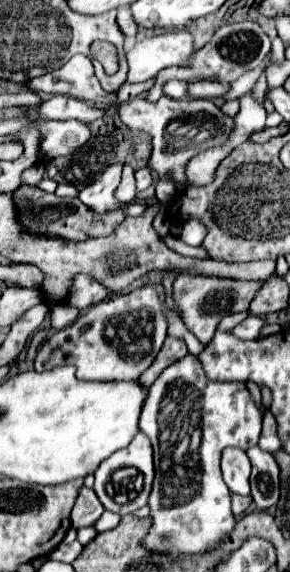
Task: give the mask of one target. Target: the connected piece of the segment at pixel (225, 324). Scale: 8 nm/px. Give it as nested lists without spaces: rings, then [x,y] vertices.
[[[244,311],[240,313],[232,313],[231,315],[225,315],[225,317],[223,317],[218,324],[217,330],[229,332],[233,327],[241,323],[241,321],[245,320],[249,314],[249,311]]]

